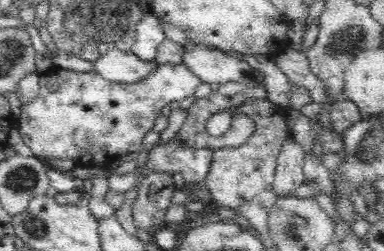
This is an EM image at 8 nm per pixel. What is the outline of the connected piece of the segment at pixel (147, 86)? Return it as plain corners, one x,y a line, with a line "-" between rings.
160,64
153,75
137,83
116,83
95,72
78,73
55,66
39,74
39,83
38,96
32,103
21,106
21,114
17,117
19,133
37,158
46,162
72,159
82,169
101,159
111,161
115,156
138,151
146,134
153,130
155,122
162,116
162,109
172,102
194,96
203,82
186,65

